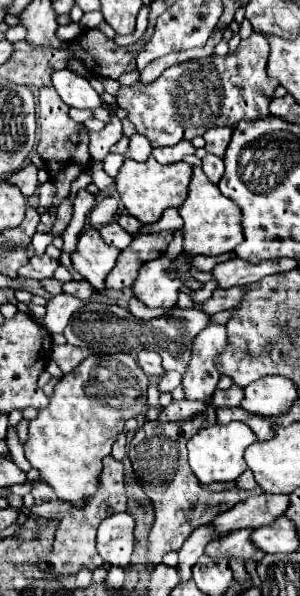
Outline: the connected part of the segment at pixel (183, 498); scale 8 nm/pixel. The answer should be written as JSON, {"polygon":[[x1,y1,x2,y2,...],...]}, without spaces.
{"polygon":[[199,415,195,419,183,421,183,423,161,423,161,425,149,425,145,421,133,435,129,443,129,459,133,465,133,471,137,475,139,485,143,487,145,495,151,499,155,509,155,523,149,533,149,547,147,547,147,565,155,567,161,563,163,555,169,551,179,551,181,545,189,539,189,535,201,527,209,525,213,517,219,513,235,507,239,501,259,495,263,489,255,487,251,491,245,489,227,489,219,493,203,491,201,483,195,481,195,475,191,473,187,465,187,441,191,435,199,431,203,425,205,415]]}

